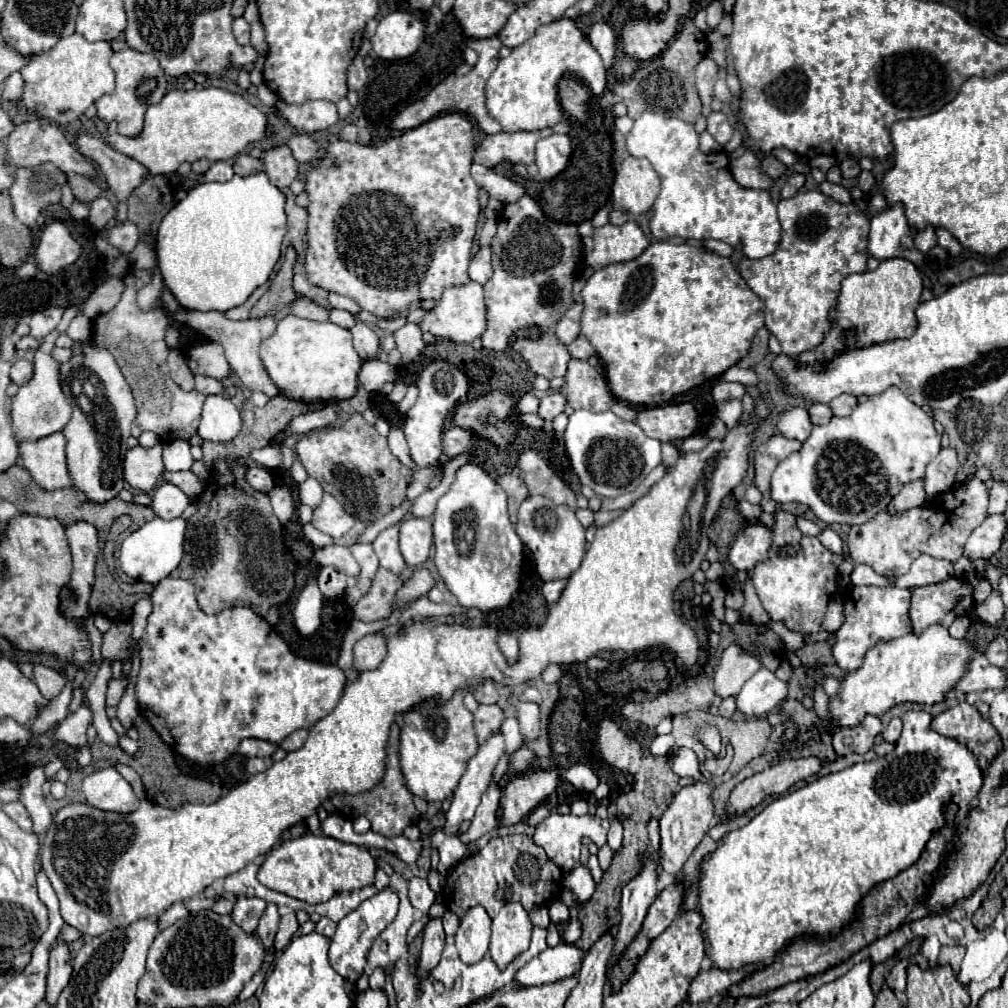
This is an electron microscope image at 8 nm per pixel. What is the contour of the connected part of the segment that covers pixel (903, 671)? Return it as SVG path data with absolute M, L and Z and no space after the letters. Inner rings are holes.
M933 624L933 626L929 626L927 630L923 630L921 634L909 632L907 636L901 636L901 638L895 638L895 640L889 640L889 642L881 640L879 644L875 644L875 646L873 646L873 648L865 654L865 662L863 662L863 666L861 666L859 670L855 670L855 672L849 672L849 674L845 676L845 680L841 682L841 690L839 690L837 700L831 700L831 704L829 704L829 716L831 716L831 722L825 726L825 732L821 732L821 736L823 736L823 734L827 734L831 726L855 726L855 724L863 722L863 718L865 718L867 714L881 716L881 714L885 714L891 706L901 704L901 702L917 702L917 704L929 704L929 706L943 702L943 700L947 698L947 694L955 688L955 684L959 684L959 680L965 676L965 672L967 672L967 664L969 664L969 660L971 660L971 656L973 656L973 654L975 654L975 644L973 644L971 640L967 640L967 638L953 638L953 636L949 634L949 630L947 630L947 628L943 628L941 624Z

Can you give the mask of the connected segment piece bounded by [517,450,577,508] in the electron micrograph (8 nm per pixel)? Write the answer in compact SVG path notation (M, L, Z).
M527 450L517 460L519 478L527 484L529 494L541 494L555 504L565 504L577 508L575 492L551 470L551 466L541 458L539 452Z

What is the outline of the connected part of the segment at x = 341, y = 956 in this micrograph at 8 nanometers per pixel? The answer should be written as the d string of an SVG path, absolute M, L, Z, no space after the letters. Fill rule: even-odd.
M383 888L381 892L367 898L363 904L359 904L357 910L347 914L337 924L337 932L331 938L329 962L343 978L355 982L361 976L361 972L363 972L363 968L367 964L367 958L365 958L367 950L371 948L373 940L387 928L387 924L391 924L395 920L397 910L399 910L399 896L395 896L395 892L391 892L391 888Z

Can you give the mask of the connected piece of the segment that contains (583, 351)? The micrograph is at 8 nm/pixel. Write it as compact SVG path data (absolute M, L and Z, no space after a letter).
M579 336L575 342L569 344L569 352L573 358L579 358L579 360L589 360L591 356L595 356L595 348L591 346L591 342L585 338L585 336Z

